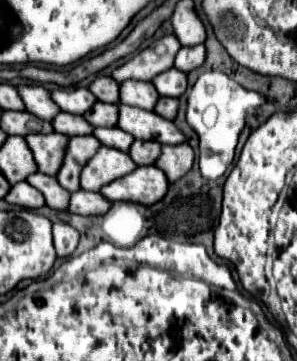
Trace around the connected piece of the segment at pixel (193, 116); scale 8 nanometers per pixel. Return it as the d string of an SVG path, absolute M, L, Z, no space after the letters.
M212 70L204 72L188 94L186 120L198 132L200 138L200 174L208 180L220 178L234 160L234 150L238 144L238 134L244 128L246 114L264 104L264 96L252 90L244 90L238 82L230 80L226 74Z

